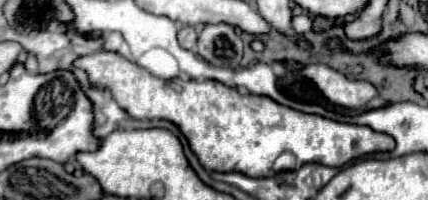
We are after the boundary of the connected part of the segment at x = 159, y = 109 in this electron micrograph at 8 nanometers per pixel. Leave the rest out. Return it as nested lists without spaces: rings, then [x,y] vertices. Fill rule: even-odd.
[[[112,35],[113,43],[103,43],[107,51],[76,59],[74,65],[84,69],[94,85],[110,89],[118,105],[126,109],[130,117],[166,119],[176,123],[206,171],[238,171],[248,177],[270,177],[272,163],[282,151],[292,151],[296,155],[298,169],[312,161],[328,167],[344,167],[352,159],[394,149],[394,139],[390,135],[376,133],[370,127],[302,113],[280,105],[270,97],[240,93],[214,79],[202,83],[182,81],[182,75],[185,79],[190,77],[180,69],[178,59],[168,49],[154,47],[140,57],[132,57],[132,49],[122,35]]]

